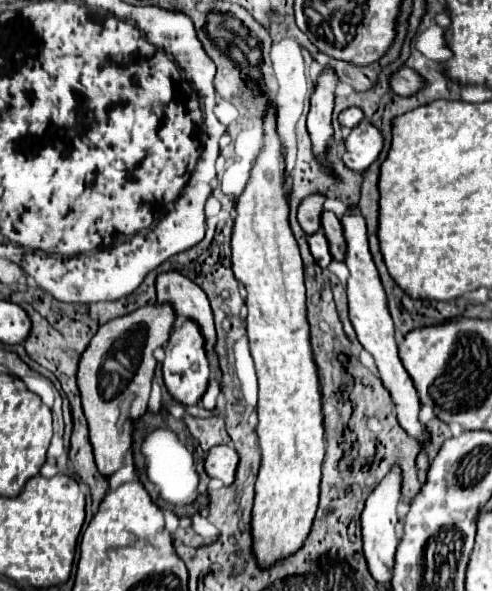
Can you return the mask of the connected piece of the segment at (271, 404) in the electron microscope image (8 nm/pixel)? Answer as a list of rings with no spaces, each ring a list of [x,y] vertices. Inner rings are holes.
[[[273,106],[267,108],[263,118],[263,148],[253,162],[249,172],[249,182],[237,200],[237,218],[233,224],[233,274],[245,286],[247,298],[247,336],[251,344],[251,354],[255,360],[255,370],[259,378],[259,424],[257,436],[261,446],[261,468],[255,484],[255,506],[253,506],[253,548],[257,560],[263,568],[271,566],[277,558],[293,554],[301,548],[305,534],[317,512],[319,502],[319,480],[321,464],[325,458],[325,430],[321,412],[321,382],[311,348],[311,330],[307,322],[305,306],[305,284],[303,284],[303,262],[299,246],[289,228],[289,188],[285,186],[285,174],[281,170],[281,136],[277,132],[277,114]]]

